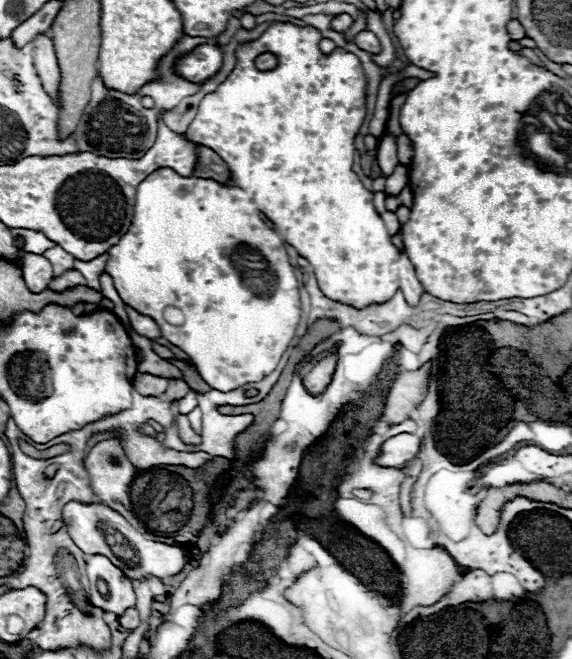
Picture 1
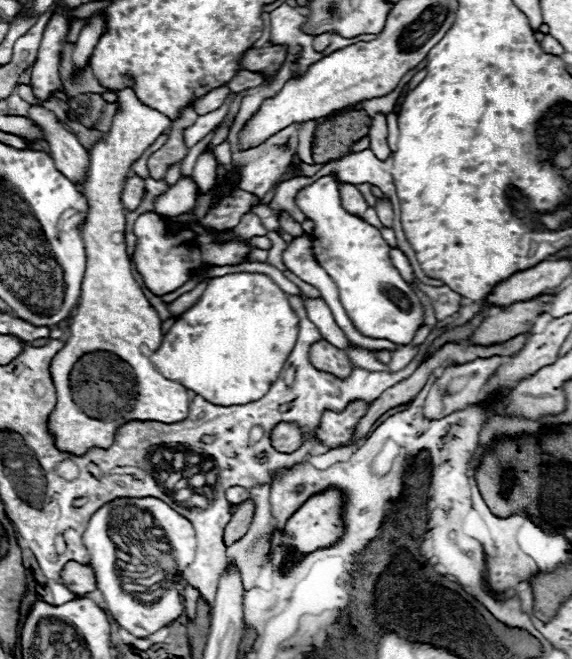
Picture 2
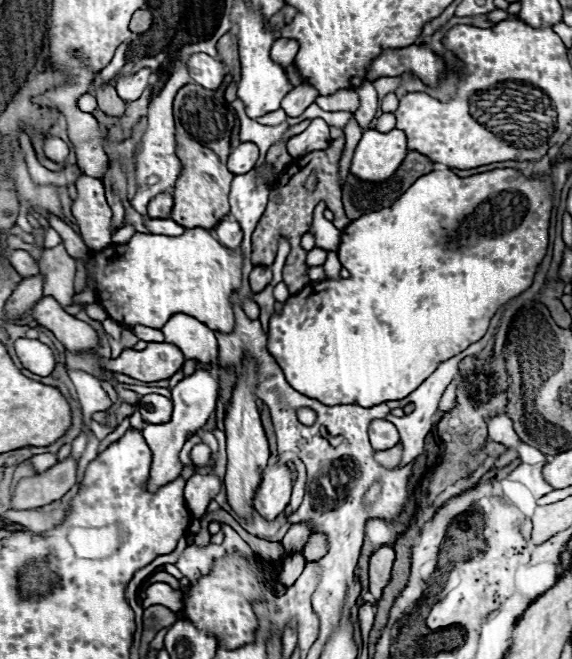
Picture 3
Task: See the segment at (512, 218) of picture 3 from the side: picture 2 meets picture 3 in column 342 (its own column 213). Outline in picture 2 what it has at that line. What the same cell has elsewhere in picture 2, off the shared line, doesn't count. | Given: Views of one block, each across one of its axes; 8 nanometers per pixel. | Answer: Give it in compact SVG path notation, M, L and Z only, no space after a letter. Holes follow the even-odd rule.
M144 212L138 216L138 220L134 222L134 236L138 238L138 242L132 254L132 262L142 276L144 286L156 296L174 292L184 286L194 270L206 266L234 266L246 260L250 252L250 248L242 240L238 240L238 236L228 242L220 242L212 230L196 222L184 224L178 230L166 230L164 216L156 212ZM238 272L238 274L220 276L220 278L214 278L214 280L208 282L208 286L206 286L204 294L200 296L200 300L198 300L192 308L188 308L188 310L174 322L174 326L172 326L170 332L166 332L166 336L164 336L164 340L162 340L162 344L160 344L160 348L152 354L152 362L154 362L154 366L160 370L160 374L162 374L164 378L174 380L174 382L182 384L182 386L188 388L188 390L194 390L198 396L204 396L204 400L208 400L210 404L216 404L216 406L248 404L248 402L258 400L260 396L264 396L264 394L270 390L270 386L278 380L280 370L282 370L286 358L290 356L290 352L292 352L296 340L298 340L298 316L296 316L296 312L292 310L292 306L290 306L290 302L288 302L288 294L282 292L282 288L280 288L270 276L266 276L266 274L258 274L258 272L254 272L254 274L252 274L252 272Z

